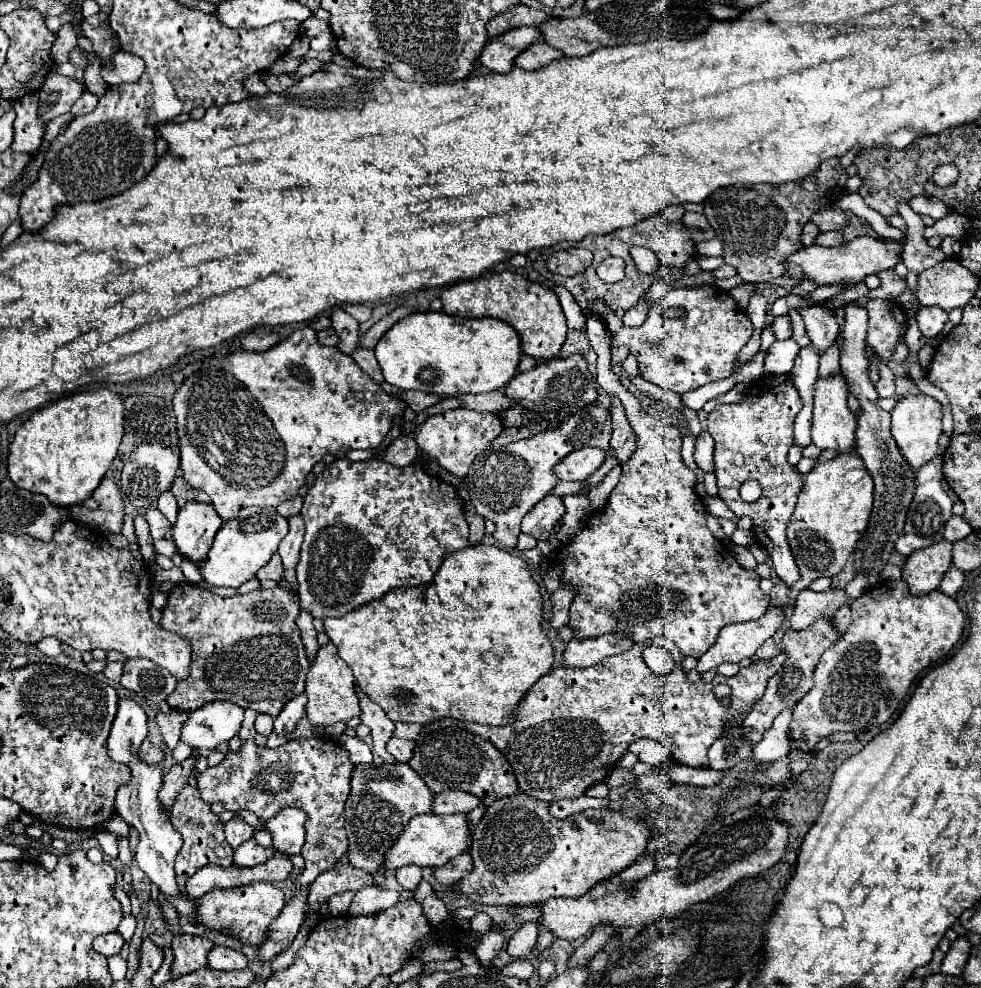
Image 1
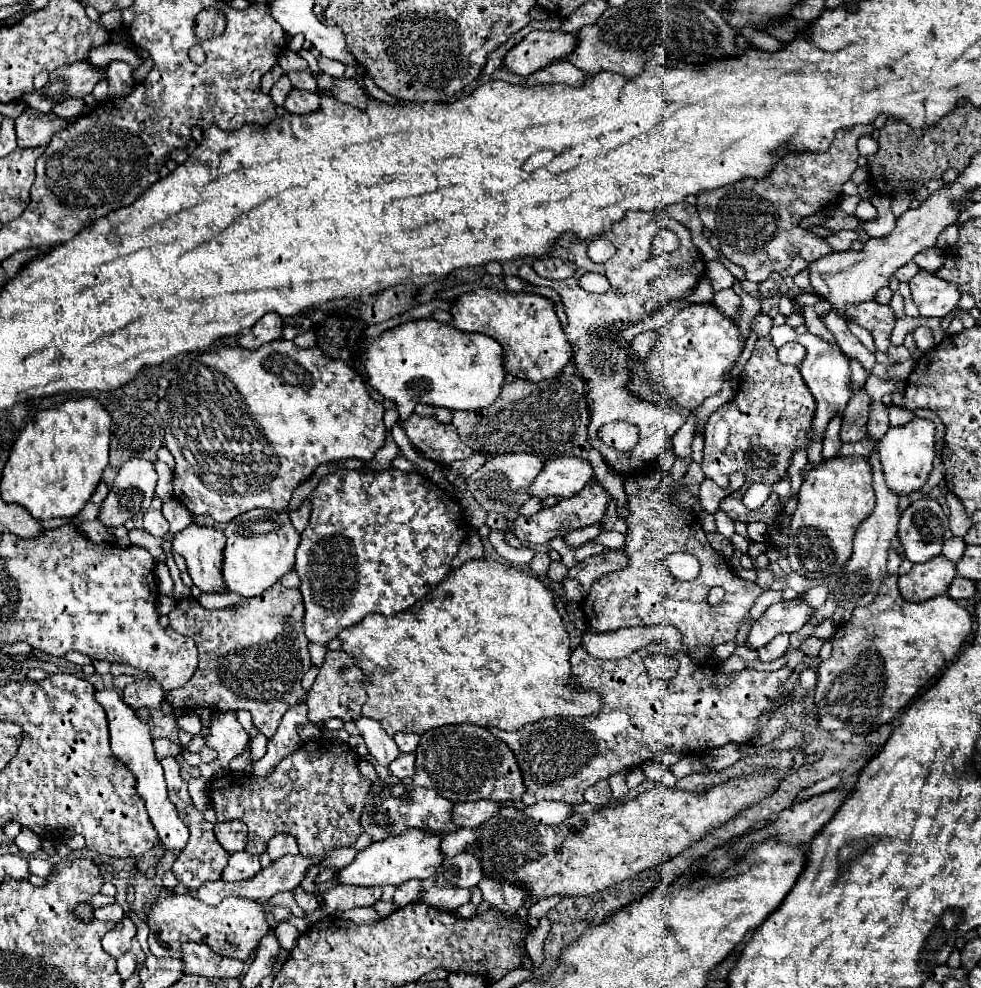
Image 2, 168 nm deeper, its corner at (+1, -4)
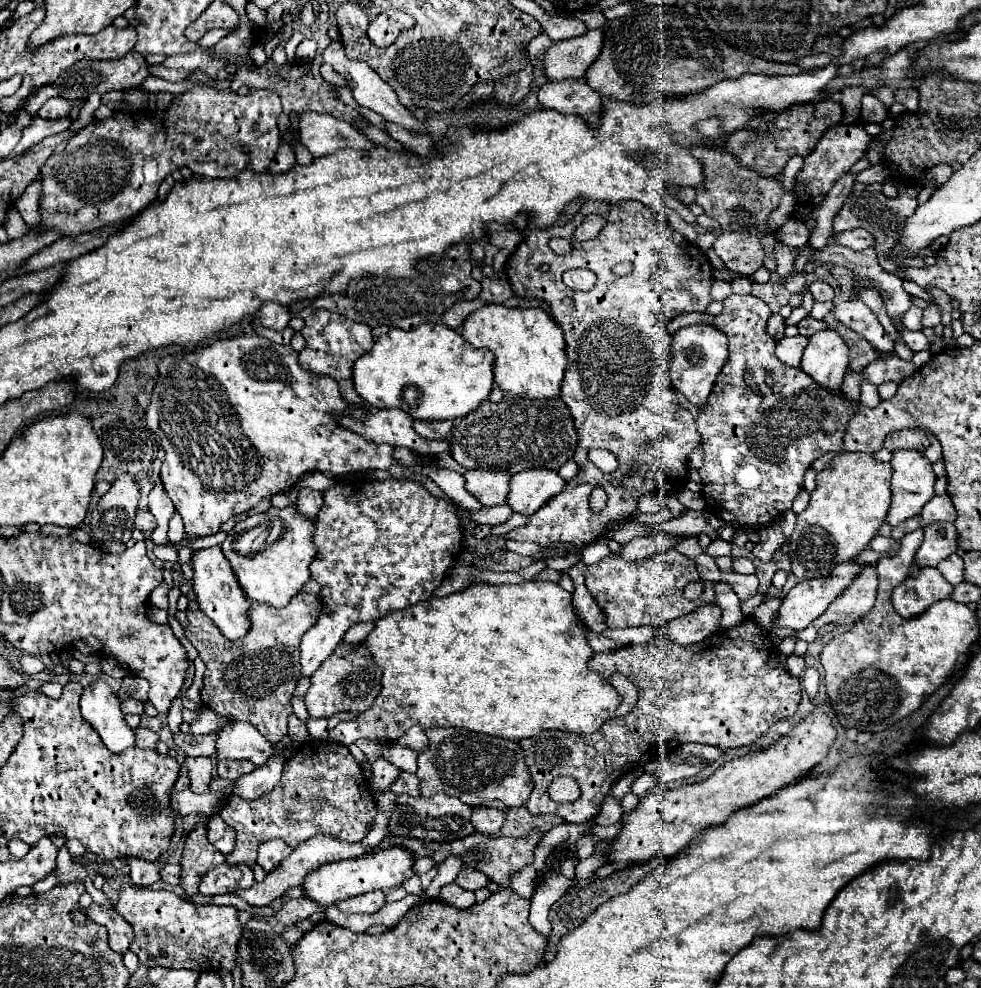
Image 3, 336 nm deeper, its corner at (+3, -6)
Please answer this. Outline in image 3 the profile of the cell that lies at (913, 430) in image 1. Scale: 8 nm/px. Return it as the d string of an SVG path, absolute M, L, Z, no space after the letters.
M893 450L889 464L893 468L893 478L891 478L891 494L893 496L891 496L891 508L887 512L887 522L891 526L897 526L899 522L919 514L923 504L935 496L935 490L933 490L935 474L933 474L931 462L923 456L921 450Z

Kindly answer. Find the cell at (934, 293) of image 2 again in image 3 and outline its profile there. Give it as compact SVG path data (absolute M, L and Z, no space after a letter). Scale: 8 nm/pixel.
M929 302L927 308L923 310L923 320L921 320L921 324L933 328L933 326L937 326L939 322L941 322L941 312L939 312L939 308L937 308L935 302Z

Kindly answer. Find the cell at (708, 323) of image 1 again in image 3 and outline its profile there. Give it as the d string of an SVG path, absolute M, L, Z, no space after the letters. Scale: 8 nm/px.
M693 324L677 330L673 334L671 342L671 360L669 360L669 376L673 382L673 388L679 390L693 406L703 408L713 392L715 380L729 356L729 340L727 336L719 330L713 328L711 324Z

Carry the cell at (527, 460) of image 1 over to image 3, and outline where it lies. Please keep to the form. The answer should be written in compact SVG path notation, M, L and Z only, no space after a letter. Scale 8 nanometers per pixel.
M467 470L465 488L471 492L483 506L499 506L507 502L511 472L493 472L493 470Z

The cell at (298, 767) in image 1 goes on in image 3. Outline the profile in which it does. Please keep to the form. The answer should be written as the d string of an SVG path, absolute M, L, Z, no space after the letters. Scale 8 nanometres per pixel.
M313 740L287 760L281 784L269 796L251 802L229 796L219 816L237 832L237 846L227 856L227 862L255 866L259 844L271 838L281 838L291 848L297 848L317 834L329 834L345 842L361 842L369 832L367 824L375 818L375 800L361 766L347 746L333 744L331 740Z

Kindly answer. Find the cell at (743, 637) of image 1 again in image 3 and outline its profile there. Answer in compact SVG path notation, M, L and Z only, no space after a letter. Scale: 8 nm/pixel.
M853 560L839 564L827 578L819 578L819 580L803 580L797 586L793 586L789 590L789 594L783 598L779 614L777 614L777 626L779 628L789 628L789 630L803 630L807 628L817 616L821 616L827 606L841 594L843 588L847 588L853 578L861 572L861 566L857 566Z

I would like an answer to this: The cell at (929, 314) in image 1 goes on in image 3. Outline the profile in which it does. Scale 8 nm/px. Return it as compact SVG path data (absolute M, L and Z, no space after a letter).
M905 332L903 334L903 340L907 342L907 346L913 350L913 352L919 352L919 350L927 350L929 348L929 340L923 332Z

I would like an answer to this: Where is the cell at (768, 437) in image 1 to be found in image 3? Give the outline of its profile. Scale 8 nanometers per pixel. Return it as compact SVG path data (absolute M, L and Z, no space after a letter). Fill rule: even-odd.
M731 294L723 300L723 312L715 316L713 326L729 338L729 360L725 362L709 404L701 408L697 418L697 430L703 444L703 466L699 476L703 482L703 496L707 510L723 522L737 522L741 526L767 526L775 522L803 486L803 474L825 452L843 450L843 434L849 418L857 410L857 404L847 404L843 396L831 394L829 390L815 384L801 368L785 366L775 356L775 340L767 334L767 320L771 316L769 306L755 296ZM745 372L751 372L755 388L745 382Z

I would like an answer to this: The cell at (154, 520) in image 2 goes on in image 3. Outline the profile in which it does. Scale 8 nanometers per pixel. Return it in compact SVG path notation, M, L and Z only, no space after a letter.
M139 510L133 526L139 528L139 530L143 530L143 532L151 532L151 530L155 530L157 522L155 522L155 518L153 518L153 514L149 510Z

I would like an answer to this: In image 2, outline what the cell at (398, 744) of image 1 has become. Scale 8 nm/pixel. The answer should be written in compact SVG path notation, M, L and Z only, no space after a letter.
M401 754L401 758L397 758L391 766L389 766L391 774L395 774L397 778L413 778L415 776L415 756L413 754Z

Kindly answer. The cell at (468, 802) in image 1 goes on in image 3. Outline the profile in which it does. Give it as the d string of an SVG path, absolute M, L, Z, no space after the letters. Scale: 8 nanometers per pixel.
M487 806L473 808L471 824L481 834L493 834L493 832L497 832L503 826L503 822L505 822L505 812L501 812L501 810L487 808Z

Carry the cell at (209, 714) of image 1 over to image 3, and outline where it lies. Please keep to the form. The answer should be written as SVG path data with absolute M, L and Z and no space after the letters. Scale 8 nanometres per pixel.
M231 720L217 738L217 760L251 760L255 766L265 764L273 756L273 744L265 740L249 722Z

